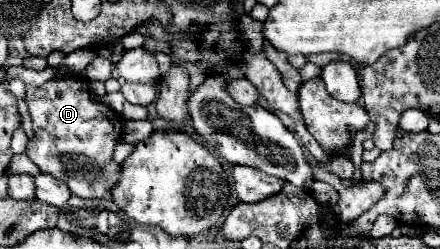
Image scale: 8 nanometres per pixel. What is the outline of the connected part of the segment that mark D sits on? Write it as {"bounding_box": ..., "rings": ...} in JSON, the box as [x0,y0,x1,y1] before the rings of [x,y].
{"bounding_box":[26,76,122,198],"rings":[[[82,76],[54,78],[40,88],[28,86],[26,104],[34,124],[34,140],[26,148],[28,158],[32,158],[42,172],[66,182],[74,196],[106,198],[118,182],[118,164],[112,160],[112,152],[116,134],[118,140],[122,136],[120,116],[92,96],[90,82]]]}

